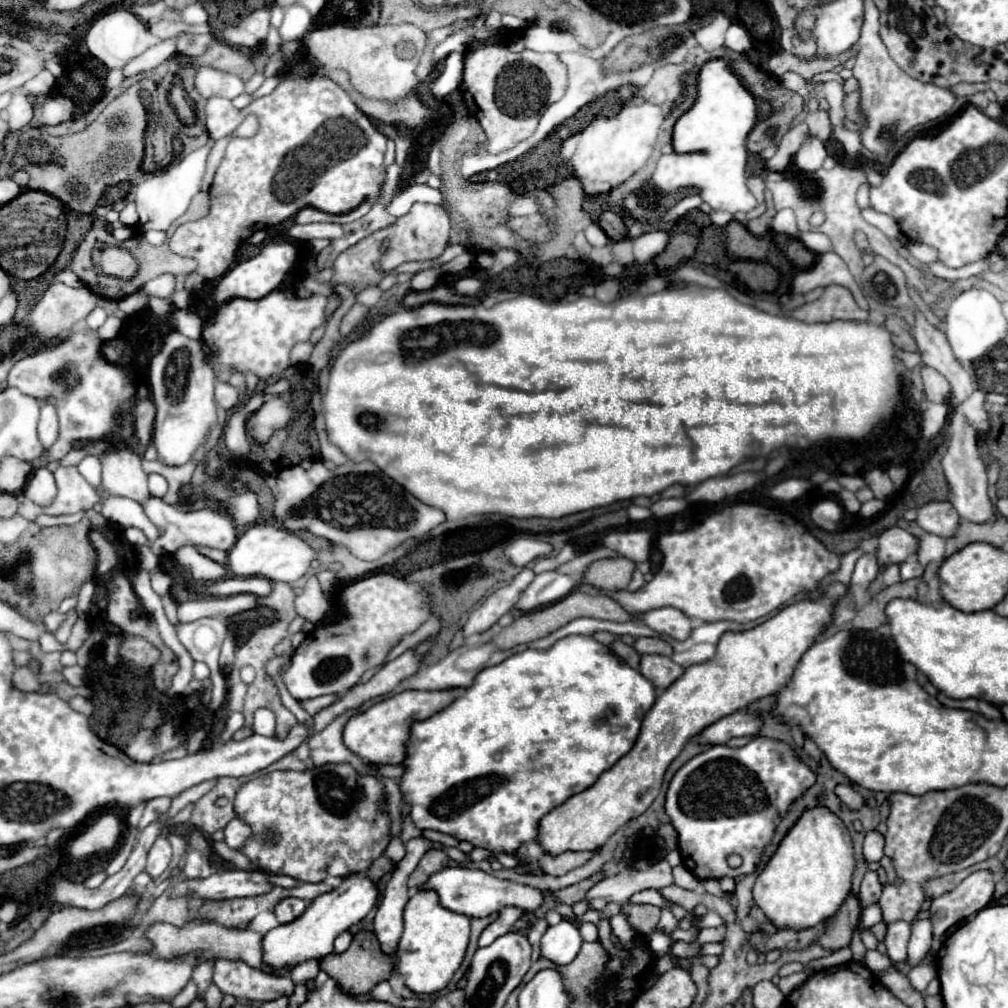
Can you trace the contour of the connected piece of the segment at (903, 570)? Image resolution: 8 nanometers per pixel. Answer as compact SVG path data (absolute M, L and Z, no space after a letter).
M912 556L904 564L900 564L900 576L902 576L902 580L920 578L922 574L924 574L924 566L916 560L916 556Z

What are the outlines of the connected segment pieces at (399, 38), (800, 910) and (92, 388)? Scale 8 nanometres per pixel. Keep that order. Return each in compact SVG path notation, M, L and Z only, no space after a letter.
M402 22L398 25L373 25L356 28L344 24L332 24L316 28L306 34L304 42L308 52L326 70L342 68L350 72L352 86L368 98L394 102L416 86L414 70L425 52L427 35L416 24Z
M826 806L806 808L754 882L754 902L778 928L810 928L834 914L850 894L854 872L852 838L844 822Z
M72 332L52 348L44 348L32 356L20 358L8 372L8 386L20 392L56 404L60 416L60 438L48 450L50 460L60 460L76 442L84 440L124 440L134 432L130 406L134 400L134 384L128 372L106 362L100 356L100 344L94 332Z

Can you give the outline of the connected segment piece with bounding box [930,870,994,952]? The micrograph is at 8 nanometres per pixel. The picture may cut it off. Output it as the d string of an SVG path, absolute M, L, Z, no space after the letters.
M978 870L966 876L954 890L944 892L932 900L930 920L934 928L932 950L940 948L940 934L954 924L986 908L994 896L994 874L990 870Z

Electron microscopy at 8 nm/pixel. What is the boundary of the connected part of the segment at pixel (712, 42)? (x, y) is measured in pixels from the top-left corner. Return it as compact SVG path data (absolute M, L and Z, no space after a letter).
M718 12L718 14L714 14L714 18L706 26L696 30L694 36L704 50L714 50L724 44L724 34L730 24L732 24L732 20L724 12Z

